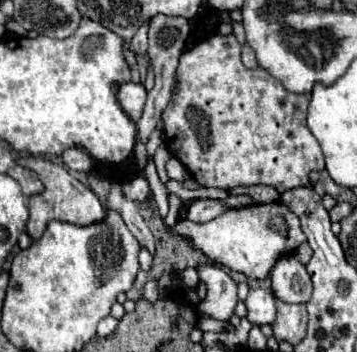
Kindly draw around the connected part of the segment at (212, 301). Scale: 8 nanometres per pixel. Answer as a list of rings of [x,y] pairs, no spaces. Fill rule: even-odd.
[[[200,265],[198,273],[208,287],[206,299],[198,305],[198,311],[218,321],[230,321],[230,317],[234,315],[234,307],[238,303],[236,283],[226,271],[222,271],[216,265]]]

